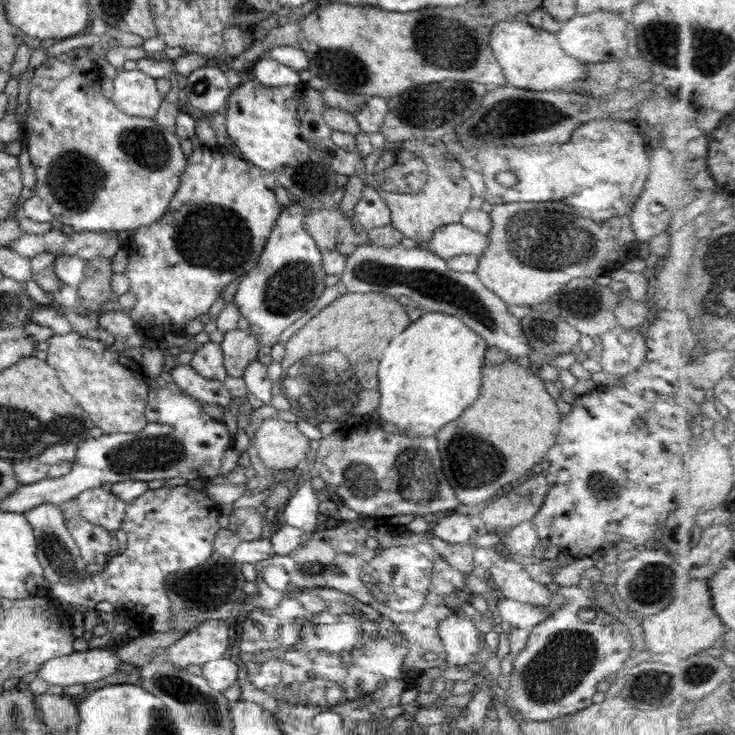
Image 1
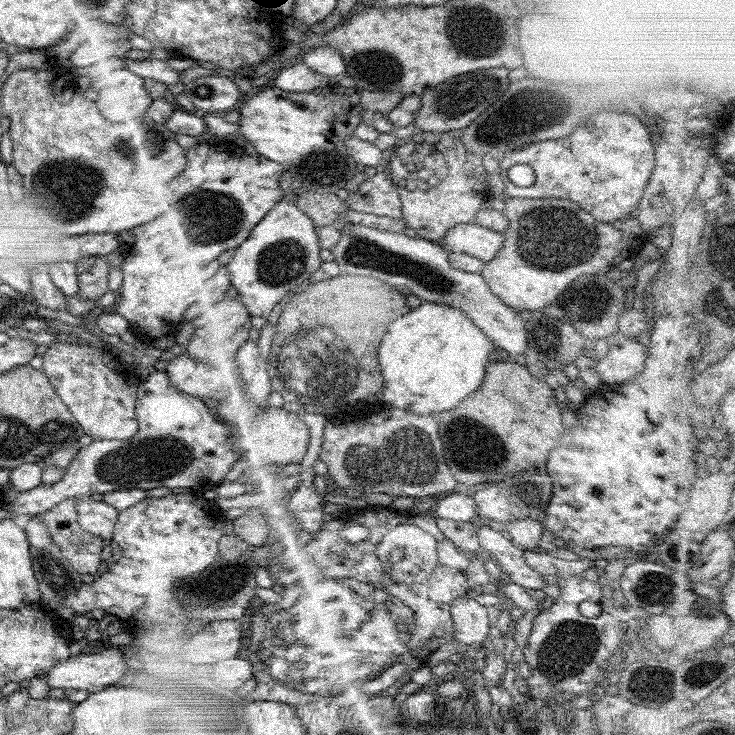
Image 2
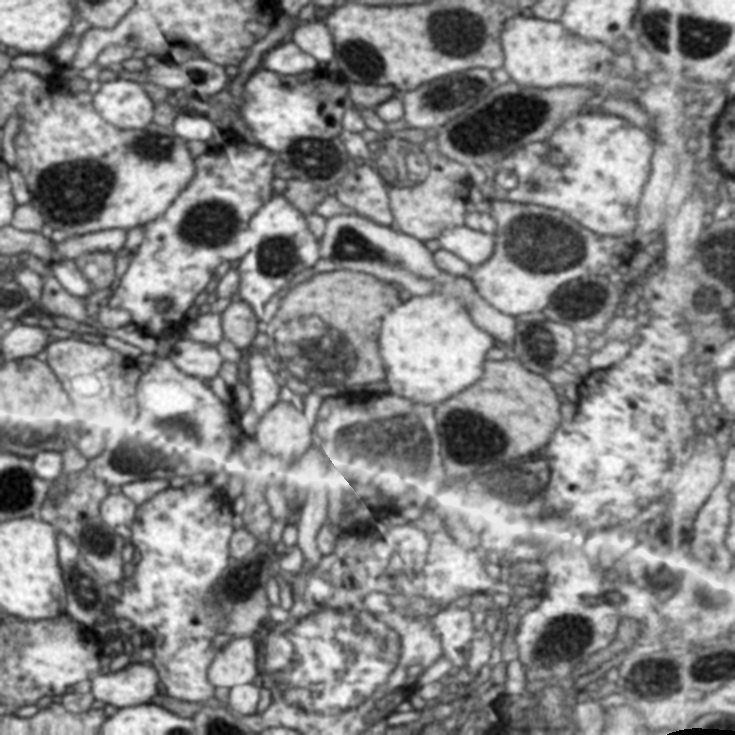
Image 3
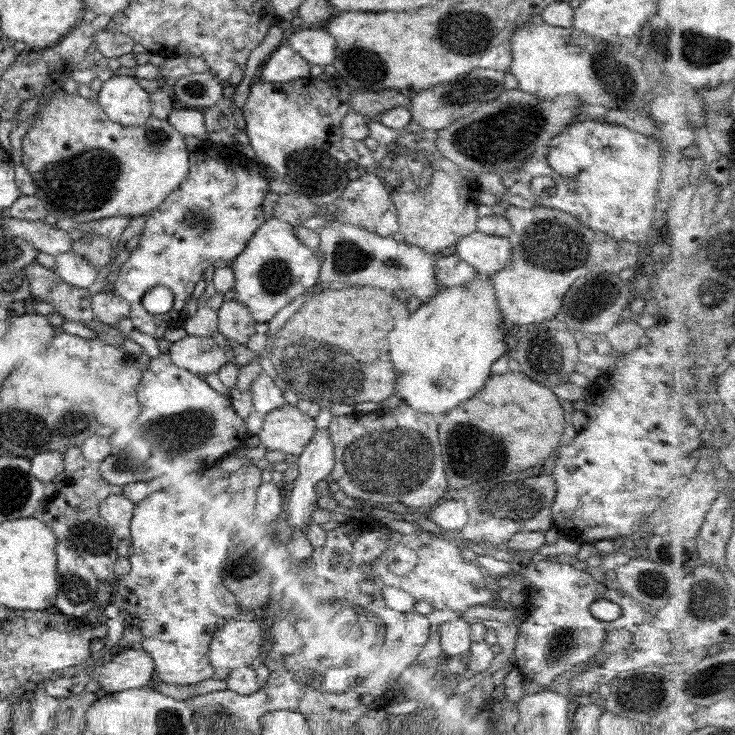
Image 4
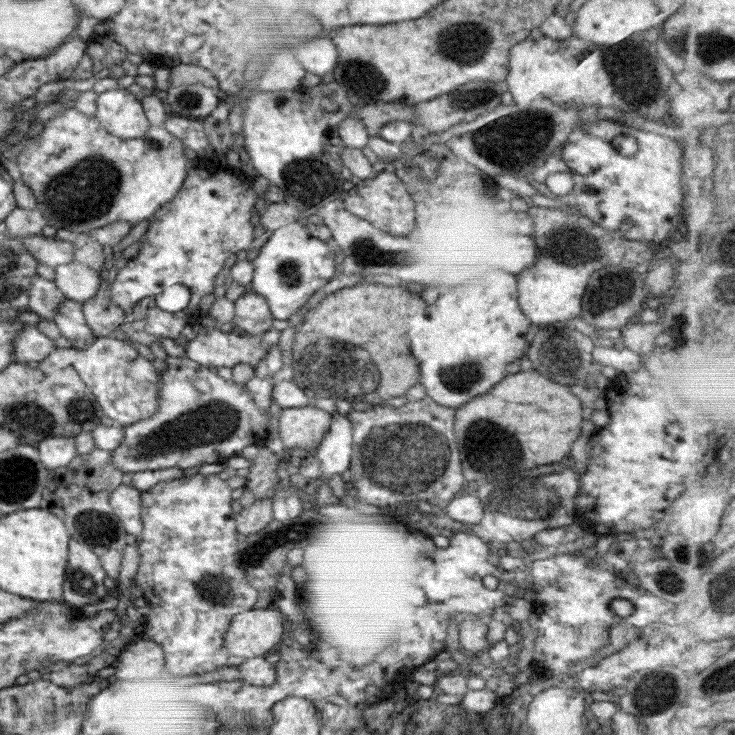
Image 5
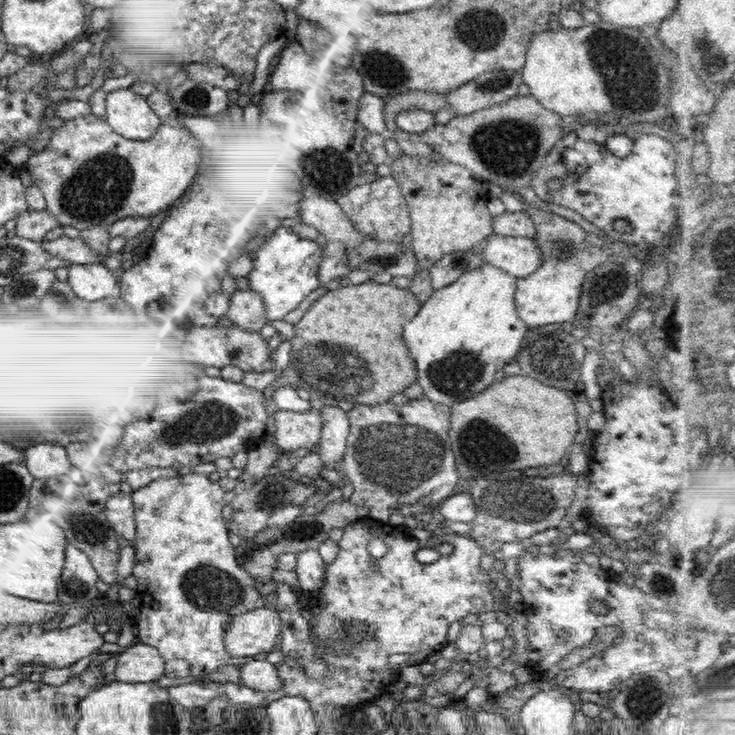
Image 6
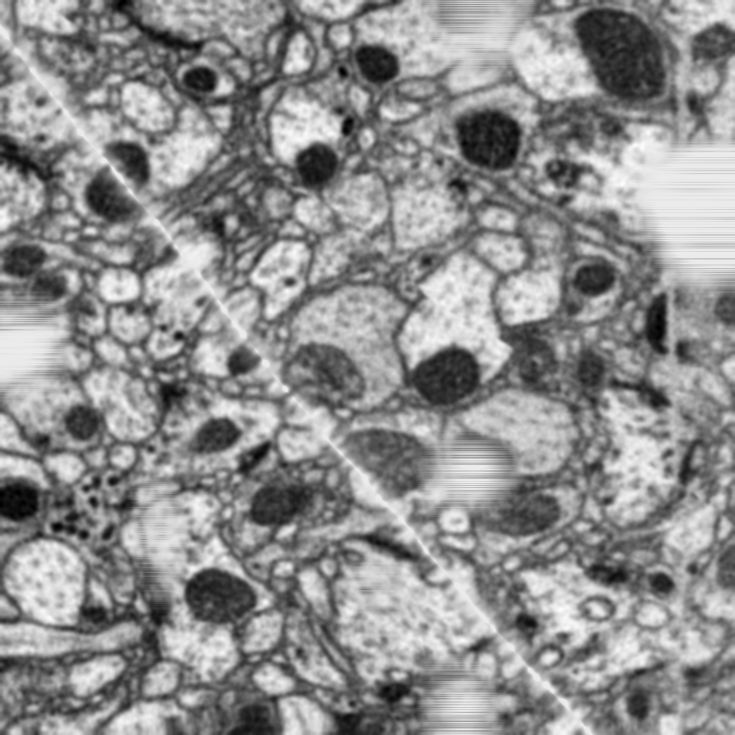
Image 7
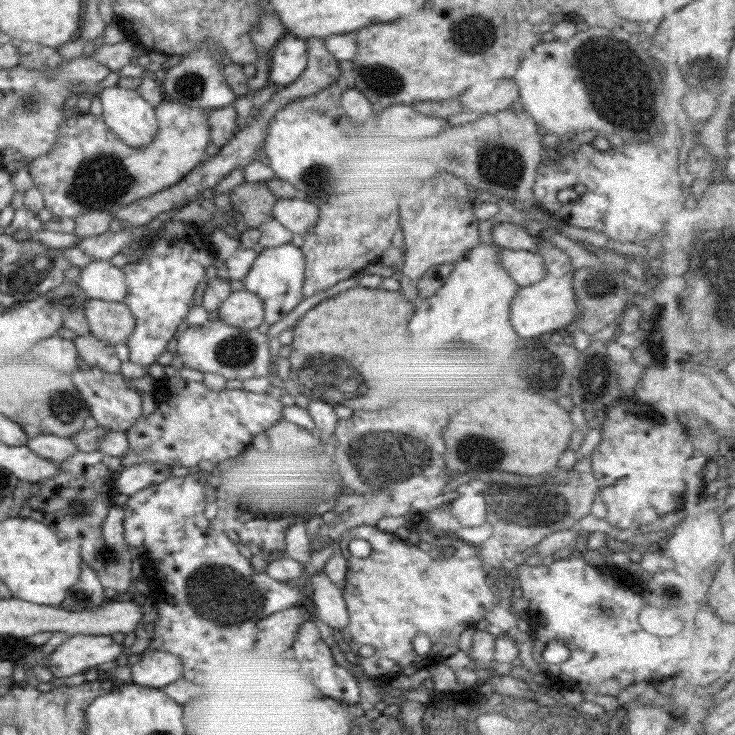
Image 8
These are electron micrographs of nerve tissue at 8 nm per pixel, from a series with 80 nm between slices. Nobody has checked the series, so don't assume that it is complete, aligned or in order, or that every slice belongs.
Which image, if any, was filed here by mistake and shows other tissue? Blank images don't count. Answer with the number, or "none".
none

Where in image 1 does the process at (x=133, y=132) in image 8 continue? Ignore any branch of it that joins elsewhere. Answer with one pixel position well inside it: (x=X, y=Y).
(x=134, y=93)

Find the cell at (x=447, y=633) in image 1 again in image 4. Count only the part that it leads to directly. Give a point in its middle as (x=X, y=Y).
(x=454, y=636)

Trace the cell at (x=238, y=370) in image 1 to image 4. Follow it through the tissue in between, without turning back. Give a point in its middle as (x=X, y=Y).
(x=236, y=323)

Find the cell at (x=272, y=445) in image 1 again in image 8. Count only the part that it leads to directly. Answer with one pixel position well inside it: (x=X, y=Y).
(x=285, y=439)

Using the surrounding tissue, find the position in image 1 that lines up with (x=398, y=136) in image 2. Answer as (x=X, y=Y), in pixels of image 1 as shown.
(x=378, y=142)

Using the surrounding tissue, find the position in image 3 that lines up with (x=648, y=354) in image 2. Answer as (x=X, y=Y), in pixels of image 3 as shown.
(x=640, y=345)

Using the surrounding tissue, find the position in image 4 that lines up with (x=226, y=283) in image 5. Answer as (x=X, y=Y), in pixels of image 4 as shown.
(x=210, y=286)

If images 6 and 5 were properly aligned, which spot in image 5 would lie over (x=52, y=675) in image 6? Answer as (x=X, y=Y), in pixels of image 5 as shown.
(x=60, y=674)

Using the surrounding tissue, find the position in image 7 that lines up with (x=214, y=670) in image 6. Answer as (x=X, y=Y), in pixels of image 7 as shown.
(x=220, y=673)

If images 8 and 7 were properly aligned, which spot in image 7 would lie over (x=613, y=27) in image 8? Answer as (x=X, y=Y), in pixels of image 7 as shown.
(x=622, y=1)

